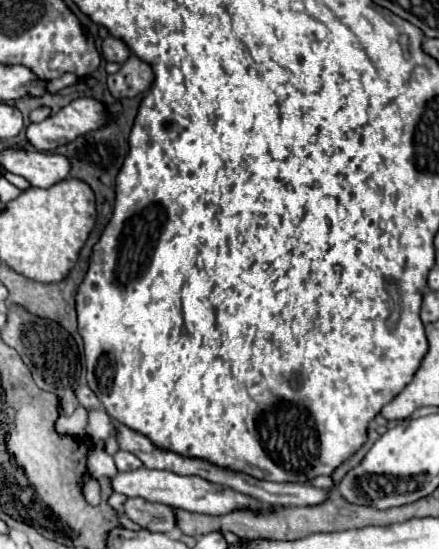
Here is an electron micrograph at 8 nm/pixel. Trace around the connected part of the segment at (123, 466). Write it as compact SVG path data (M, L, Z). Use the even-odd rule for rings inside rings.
M119 449L119 451L113 455L113 459L115 459L115 465L117 465L119 471L131 471L131 469L139 469L139 467L141 467L139 459L137 459L133 453L129 453L129 451L121 451L121 449Z

